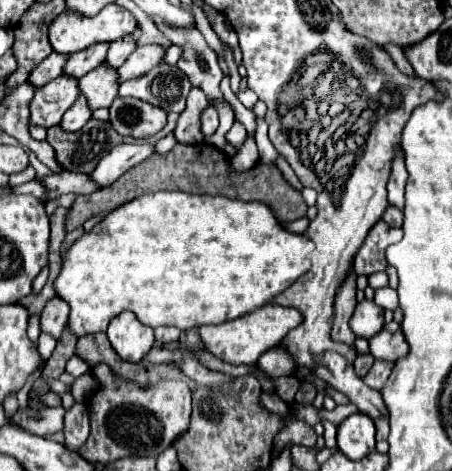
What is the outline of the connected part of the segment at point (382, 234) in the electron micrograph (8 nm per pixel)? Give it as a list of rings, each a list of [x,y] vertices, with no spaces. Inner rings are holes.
[[[378,222],[372,226],[372,230],[368,232],[362,248],[358,250],[356,258],[354,258],[354,270],[356,274],[364,274],[370,276],[374,272],[382,272],[386,268],[386,258],[384,258],[384,250],[398,242],[402,238],[402,228],[392,228],[386,226],[386,222]]]

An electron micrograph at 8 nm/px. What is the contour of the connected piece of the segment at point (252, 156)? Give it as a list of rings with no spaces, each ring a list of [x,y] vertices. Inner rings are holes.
[[[248,134],[248,138],[244,140],[242,148],[238,150],[238,156],[232,158],[232,168],[234,170],[248,170],[258,162],[258,148],[256,148],[256,140],[254,134]]]

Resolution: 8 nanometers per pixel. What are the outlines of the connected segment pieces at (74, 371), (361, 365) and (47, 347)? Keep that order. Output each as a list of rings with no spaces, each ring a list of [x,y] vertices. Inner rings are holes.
[[[74,356],[74,358],[66,364],[66,372],[70,372],[74,378],[78,378],[80,374],[84,374],[88,368],[90,368],[88,362],[86,362],[84,358],[80,358],[80,356]]]
[[[358,354],[356,362],[354,362],[354,370],[356,370],[358,378],[364,378],[364,376],[368,374],[368,370],[372,368],[372,364],[374,364],[374,358],[372,358],[370,354],[368,354],[368,356],[362,356],[362,354]]]
[[[40,334],[40,338],[38,338],[38,352],[40,352],[40,356],[42,356],[44,360],[46,360],[46,358],[50,358],[50,354],[52,354],[54,346],[56,346],[54,338],[50,338],[48,334]]]

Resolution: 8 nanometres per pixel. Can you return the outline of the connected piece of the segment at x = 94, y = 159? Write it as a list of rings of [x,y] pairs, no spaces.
[[[90,118],[86,126],[76,132],[66,132],[62,126],[52,126],[48,128],[46,140],[56,150],[56,158],[64,170],[86,174],[96,168],[108,150],[122,144],[122,136],[108,122],[96,118]]]

